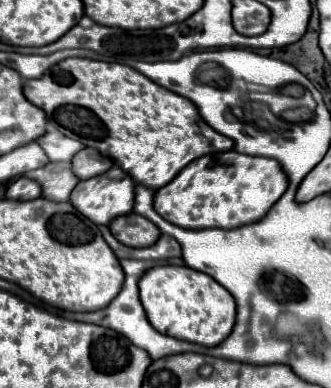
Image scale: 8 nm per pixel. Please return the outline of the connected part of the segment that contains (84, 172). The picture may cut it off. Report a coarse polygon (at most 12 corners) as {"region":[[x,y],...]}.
{"region":[[93,148],[73,156],[71,170],[79,180],[107,172],[113,162]]}

